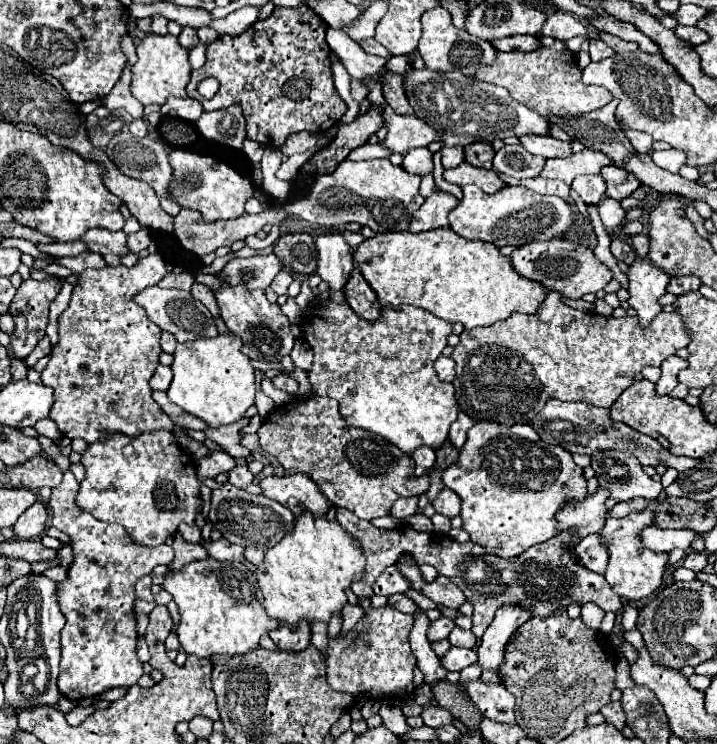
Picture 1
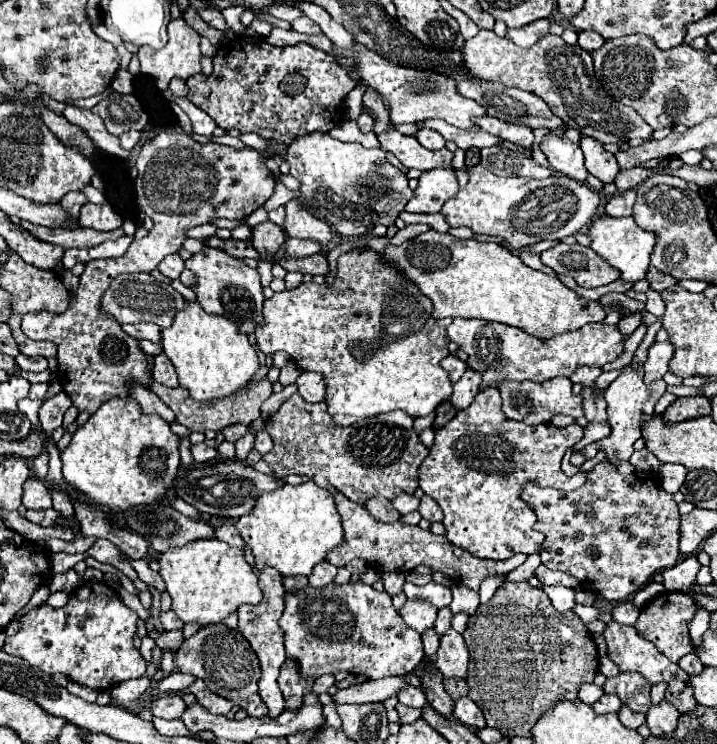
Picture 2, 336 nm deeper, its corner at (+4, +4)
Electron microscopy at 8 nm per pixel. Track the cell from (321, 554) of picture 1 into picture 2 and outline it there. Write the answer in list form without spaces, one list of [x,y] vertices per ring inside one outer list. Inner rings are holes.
[[[308,480],[300,486],[282,486],[276,492],[260,496],[254,512],[238,518],[236,530],[254,554],[254,568],[274,568],[286,576],[310,576],[314,566],[326,560],[326,554],[344,542],[344,528],[328,490]]]

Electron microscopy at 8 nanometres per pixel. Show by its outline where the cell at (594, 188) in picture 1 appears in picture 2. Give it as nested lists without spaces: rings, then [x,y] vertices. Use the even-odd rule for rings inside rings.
[[[548,134],[542,142],[542,152],[548,156],[550,166],[556,172],[560,172],[576,182],[586,184],[588,170],[584,166],[584,154],[578,144],[570,142],[568,138],[558,138],[558,136]]]

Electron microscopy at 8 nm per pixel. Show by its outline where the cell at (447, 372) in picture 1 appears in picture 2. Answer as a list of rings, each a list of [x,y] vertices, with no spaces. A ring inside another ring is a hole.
[[[446,356],[444,360],[442,360],[442,368],[448,372],[448,376],[450,376],[450,380],[452,382],[458,382],[458,378],[464,374],[464,370],[466,370],[466,364],[460,360],[460,358],[456,358],[456,356]]]

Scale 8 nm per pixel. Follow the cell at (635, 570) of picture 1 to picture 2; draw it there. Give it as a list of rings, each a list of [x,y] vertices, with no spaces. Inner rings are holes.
[[[602,460],[600,464],[596,464],[594,470],[588,472],[586,484],[570,494],[552,488],[538,488],[528,482],[522,496],[524,500],[528,500],[528,504],[532,504],[538,516],[538,532],[544,532],[546,536],[540,550],[542,562],[552,570],[564,570],[580,578],[580,582],[600,598],[624,602],[634,592],[638,592],[652,578],[652,574],[672,568],[678,562],[678,504],[674,502],[672,494],[662,488],[654,472],[638,470],[630,462],[614,466],[608,460]]]

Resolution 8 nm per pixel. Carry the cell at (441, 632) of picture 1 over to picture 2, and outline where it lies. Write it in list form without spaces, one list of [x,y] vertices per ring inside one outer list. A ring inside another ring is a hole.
[[[406,600],[404,608],[400,610],[400,616],[404,618],[404,622],[420,634],[434,628],[436,614],[438,614],[438,608],[432,608],[432,604],[424,604],[422,600]]]

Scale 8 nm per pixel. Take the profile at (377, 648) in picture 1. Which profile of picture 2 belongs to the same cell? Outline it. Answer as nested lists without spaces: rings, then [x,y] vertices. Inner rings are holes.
[[[348,582],[342,586],[328,584],[324,588],[308,586],[304,588],[304,592],[288,592],[280,626],[286,634],[286,656],[300,662],[304,676],[336,676],[338,672],[346,670],[350,674],[362,674],[368,680],[376,680],[384,676],[408,674],[426,656],[420,634],[404,624],[402,616],[392,606],[388,592],[376,592],[372,586],[366,586],[362,582]]]

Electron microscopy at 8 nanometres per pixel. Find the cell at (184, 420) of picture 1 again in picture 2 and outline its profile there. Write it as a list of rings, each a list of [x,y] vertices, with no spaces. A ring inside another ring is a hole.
[[[266,380],[254,384],[254,382],[248,382],[248,390],[244,388],[244,392],[238,392],[236,396],[232,396],[232,400],[216,400],[212,404],[196,404],[196,400],[192,400],[188,396],[188,392],[184,392],[184,388],[168,388],[164,384],[158,384],[154,382],[150,386],[150,390],[154,394],[158,394],[162,398],[162,402],[176,414],[176,420],[186,426],[188,430],[192,432],[206,432],[206,430],[222,430],[226,426],[232,426],[232,424],[250,424],[252,420],[256,420],[260,416],[260,406],[262,402],[272,394],[272,384]]]

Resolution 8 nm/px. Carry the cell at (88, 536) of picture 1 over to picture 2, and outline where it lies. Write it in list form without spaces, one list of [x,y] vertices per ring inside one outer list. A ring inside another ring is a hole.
[[[86,580],[70,596],[66,608],[42,604],[30,610],[20,622],[20,632],[6,638],[4,650],[28,660],[42,672],[62,672],[70,680],[98,692],[110,690],[130,678],[140,678],[146,672],[146,660],[134,646],[136,612],[124,606],[118,592],[102,580]]]

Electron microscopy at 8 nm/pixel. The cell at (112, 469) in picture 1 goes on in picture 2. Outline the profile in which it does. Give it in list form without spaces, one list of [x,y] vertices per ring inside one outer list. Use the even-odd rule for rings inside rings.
[[[112,398],[76,430],[72,442],[60,454],[62,474],[72,488],[112,512],[144,508],[158,502],[172,486],[180,470],[178,444],[180,438],[160,416],[140,412],[134,398]]]

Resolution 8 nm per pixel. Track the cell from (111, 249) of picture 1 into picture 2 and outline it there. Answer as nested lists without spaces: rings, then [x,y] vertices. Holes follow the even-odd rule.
[[[86,202],[80,210],[80,226],[94,230],[116,230],[122,226],[122,218],[110,204],[92,204]]]

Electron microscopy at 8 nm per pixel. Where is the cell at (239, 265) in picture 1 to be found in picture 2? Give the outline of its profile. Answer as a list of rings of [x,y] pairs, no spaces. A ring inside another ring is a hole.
[[[290,238],[288,244],[286,244],[286,256],[292,256],[292,258],[306,258],[306,256],[312,256],[312,254],[318,254],[322,248],[316,248],[316,244],[308,242],[308,240],[296,240],[296,238]]]

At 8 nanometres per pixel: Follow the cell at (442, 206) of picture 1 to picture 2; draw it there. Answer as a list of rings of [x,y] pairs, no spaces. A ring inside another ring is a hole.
[[[434,168],[420,176],[414,198],[406,204],[406,212],[440,212],[446,200],[458,194],[460,186],[450,168]]]

